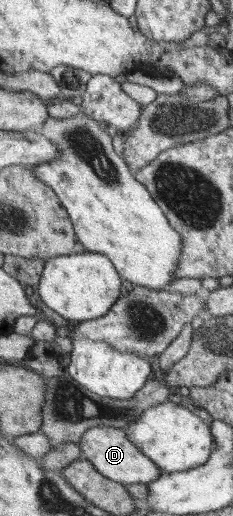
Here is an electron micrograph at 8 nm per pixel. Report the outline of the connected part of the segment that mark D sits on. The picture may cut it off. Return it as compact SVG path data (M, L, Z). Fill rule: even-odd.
M99 426L88 429L80 439L82 457L91 460L104 476L122 484L147 484L163 474L162 469L128 438L124 428Z

